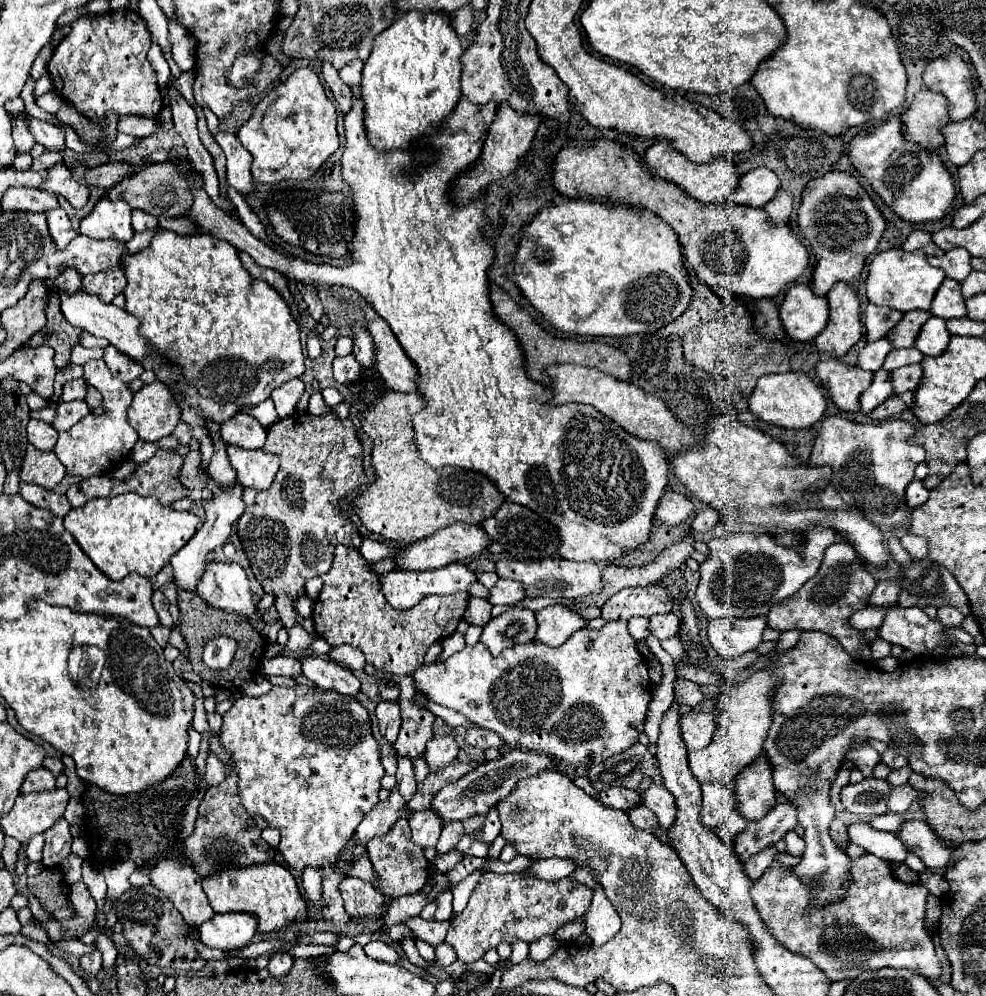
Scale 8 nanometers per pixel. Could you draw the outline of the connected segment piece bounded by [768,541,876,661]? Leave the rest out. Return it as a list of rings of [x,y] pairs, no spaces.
[[[834,543],[826,549],[826,559],[822,561],[818,573],[810,577],[792,597],[784,599],[768,613],[768,627],[776,631],[790,631],[790,629],[816,629],[832,635],[838,639],[842,649],[854,659],[854,661],[870,661],[870,641],[864,639],[864,631],[856,631],[848,625],[854,611],[864,609],[868,605],[870,593],[874,591],[876,581],[866,571],[864,565],[860,565],[854,557],[854,549],[846,543]]]

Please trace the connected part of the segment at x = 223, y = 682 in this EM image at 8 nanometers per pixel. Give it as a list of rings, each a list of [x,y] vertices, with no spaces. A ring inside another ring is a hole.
[[[180,589],[178,591],[178,609],[180,609],[180,631],[184,641],[188,643],[188,655],[190,655],[190,663],[196,675],[200,675],[204,681],[212,683],[216,689],[226,689],[226,691],[238,691],[240,685],[254,677],[254,673],[260,667],[260,659],[264,657],[264,649],[266,649],[266,641],[264,637],[252,627],[252,623],[248,621],[248,617],[238,615],[238,613],[230,613],[230,611],[222,611],[216,607],[210,607],[208,603],[204,603],[204,599],[198,597],[196,591],[186,591]],[[220,635],[228,635],[232,639],[236,639],[238,649],[234,653],[234,665],[230,665],[228,669],[210,669],[202,663],[202,649],[204,645]]]

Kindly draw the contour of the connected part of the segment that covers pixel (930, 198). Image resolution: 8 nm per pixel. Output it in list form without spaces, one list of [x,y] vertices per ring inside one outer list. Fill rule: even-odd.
[[[892,115],[886,123],[872,133],[860,133],[850,141],[848,157],[852,167],[872,185],[882,201],[908,223],[938,221],[952,211],[956,197],[954,179],[946,171],[942,159],[936,153],[928,153],[918,145],[904,141],[900,133],[900,115]]]

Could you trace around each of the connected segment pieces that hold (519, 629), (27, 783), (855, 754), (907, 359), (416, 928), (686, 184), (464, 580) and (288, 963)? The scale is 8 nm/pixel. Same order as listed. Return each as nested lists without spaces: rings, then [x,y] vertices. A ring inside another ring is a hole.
[[[510,607],[506,613],[494,617],[482,631],[480,643],[486,645],[486,649],[498,657],[504,649],[530,643],[536,635],[536,617],[528,609]]]
[[[40,767],[40,769],[32,769],[26,777],[24,777],[24,783],[20,787],[20,793],[26,795],[26,793],[36,793],[36,791],[52,791],[56,785],[54,785],[54,775]]]
[[[864,741],[864,743],[854,743],[846,755],[846,759],[852,757],[852,761],[856,761],[858,769],[864,773],[864,777],[872,777],[874,767],[879,763],[879,754]]]
[[[908,347],[908,349],[892,349],[888,353],[888,357],[884,359],[884,369],[886,371],[894,371],[898,367],[904,367],[904,365],[912,365],[912,363],[920,363],[922,361],[922,353],[914,347]]]
[[[412,917],[404,925],[408,925],[414,931],[416,939],[422,939],[422,941],[430,943],[432,947],[436,947],[436,945],[440,945],[444,941],[446,931],[450,927],[448,921],[434,921],[434,919],[432,921],[424,921],[420,917]]]
[[[656,141],[646,151],[646,155],[644,155],[644,163],[648,165],[648,169],[652,171],[654,177],[676,183],[684,193],[688,193],[688,197],[694,197],[696,201],[702,201],[702,203],[724,203],[724,201],[728,201],[730,193],[738,185],[738,173],[726,157],[718,157],[712,163],[698,165],[698,163],[688,161],[680,153],[674,153],[674,149],[672,149],[672,145],[668,145],[668,141]],[[646,155],[648,155],[648,159],[646,159]]]
[[[450,563],[446,567],[430,569],[430,571],[408,571],[408,573],[390,571],[390,573],[380,575],[378,581],[380,581],[380,587],[382,587],[382,593],[384,593],[386,601],[394,609],[404,611],[404,609],[414,607],[426,595],[452,595],[452,593],[458,593],[458,591],[468,591],[470,583],[476,581],[476,575],[470,573],[462,563]]]
[[[276,953],[268,963],[268,971],[272,977],[288,975],[288,971],[292,969],[292,963],[294,963],[294,959],[288,953]]]

